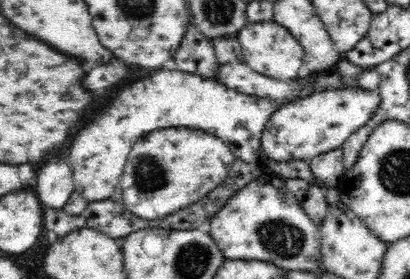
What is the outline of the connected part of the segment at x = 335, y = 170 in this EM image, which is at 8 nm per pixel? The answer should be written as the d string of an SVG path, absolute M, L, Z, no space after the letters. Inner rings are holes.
M338 147L332 149L332 151L317 155L308 161L311 174L319 179L320 186L324 190L337 187L339 178L345 172L343 159L342 148Z

